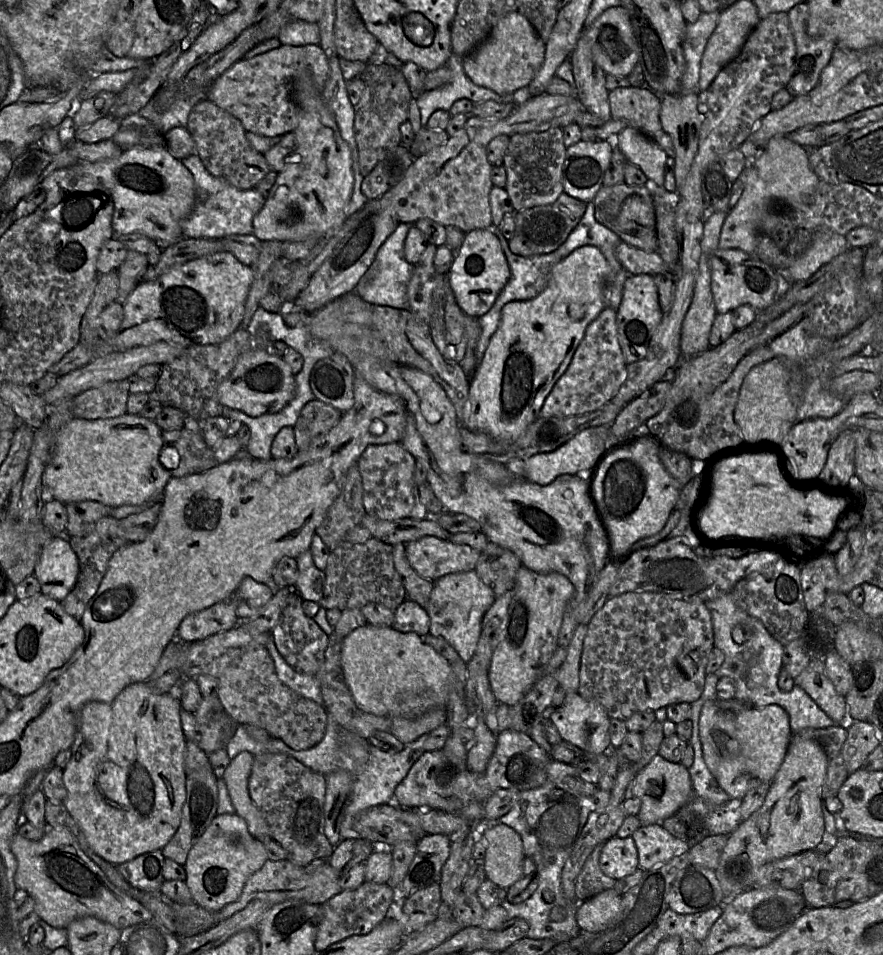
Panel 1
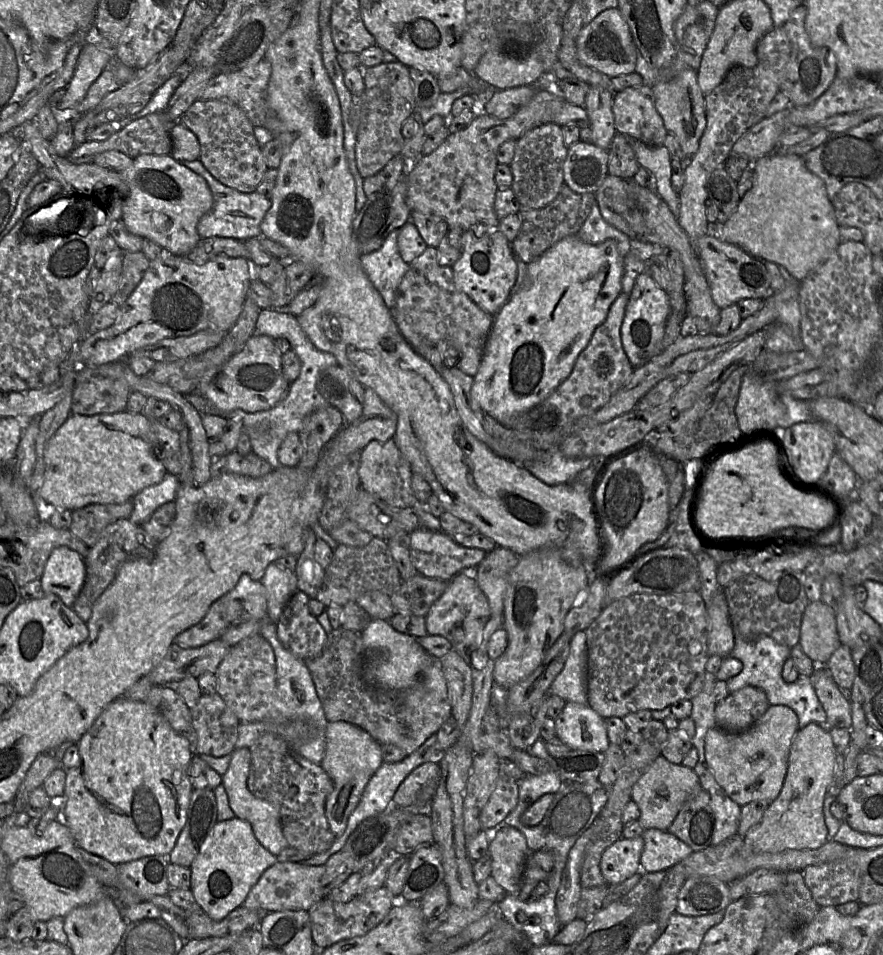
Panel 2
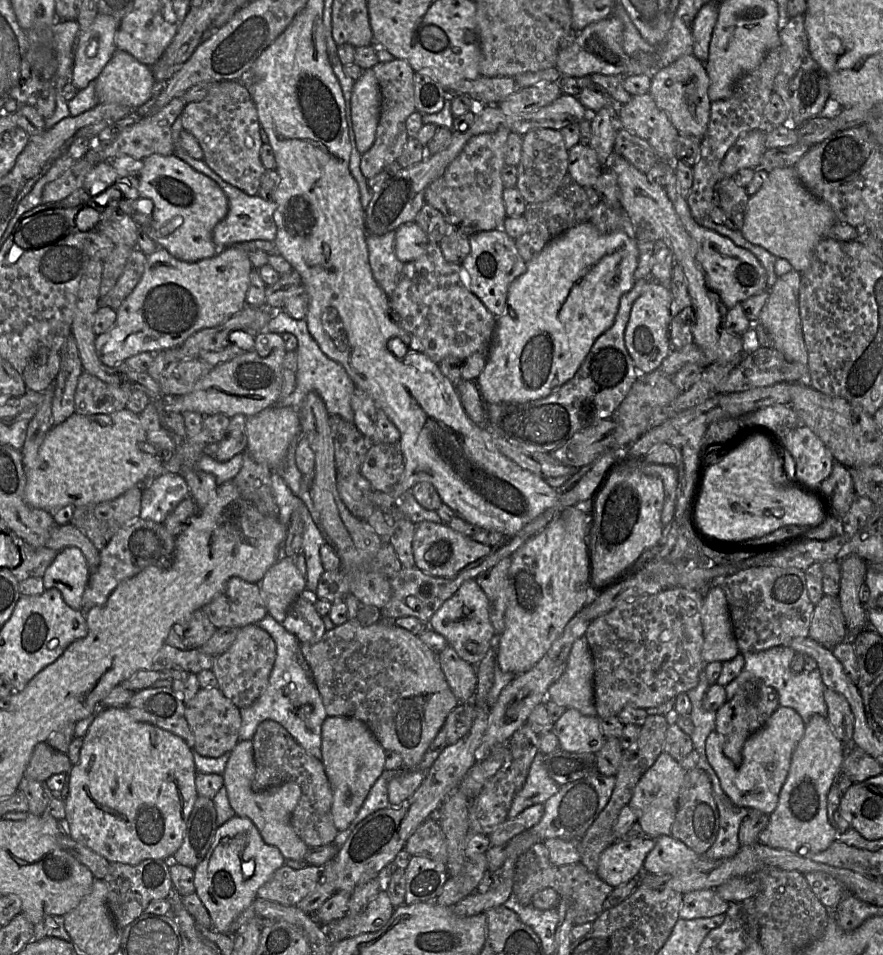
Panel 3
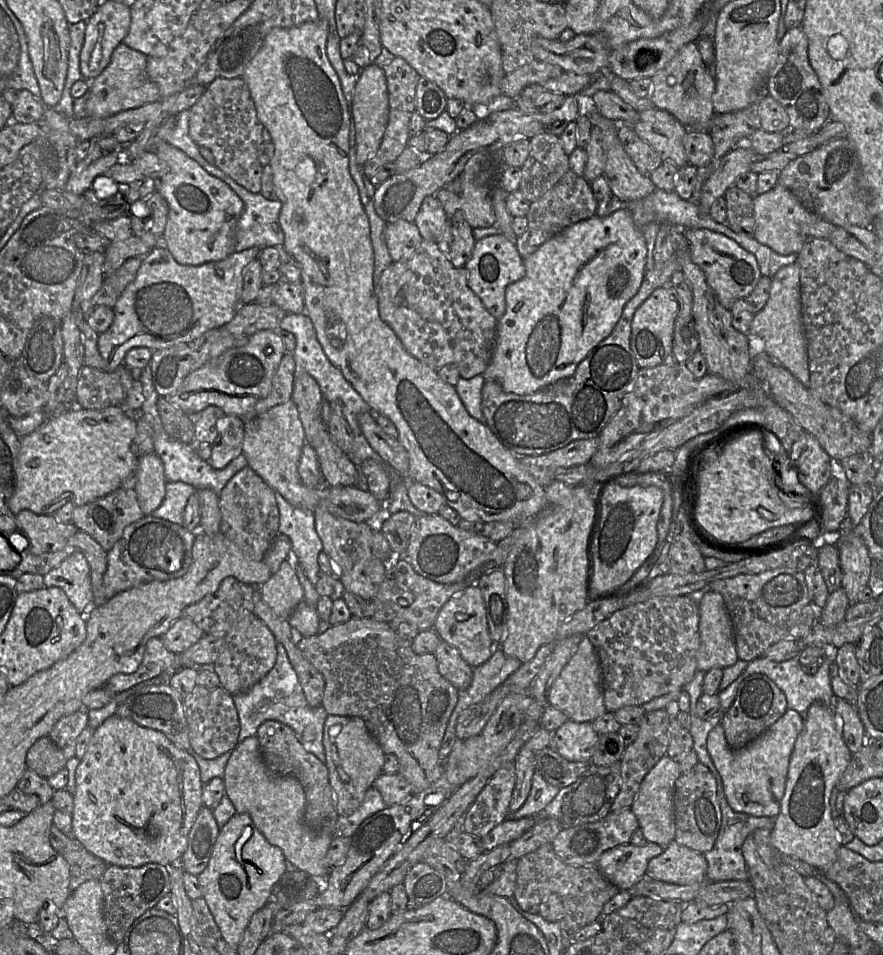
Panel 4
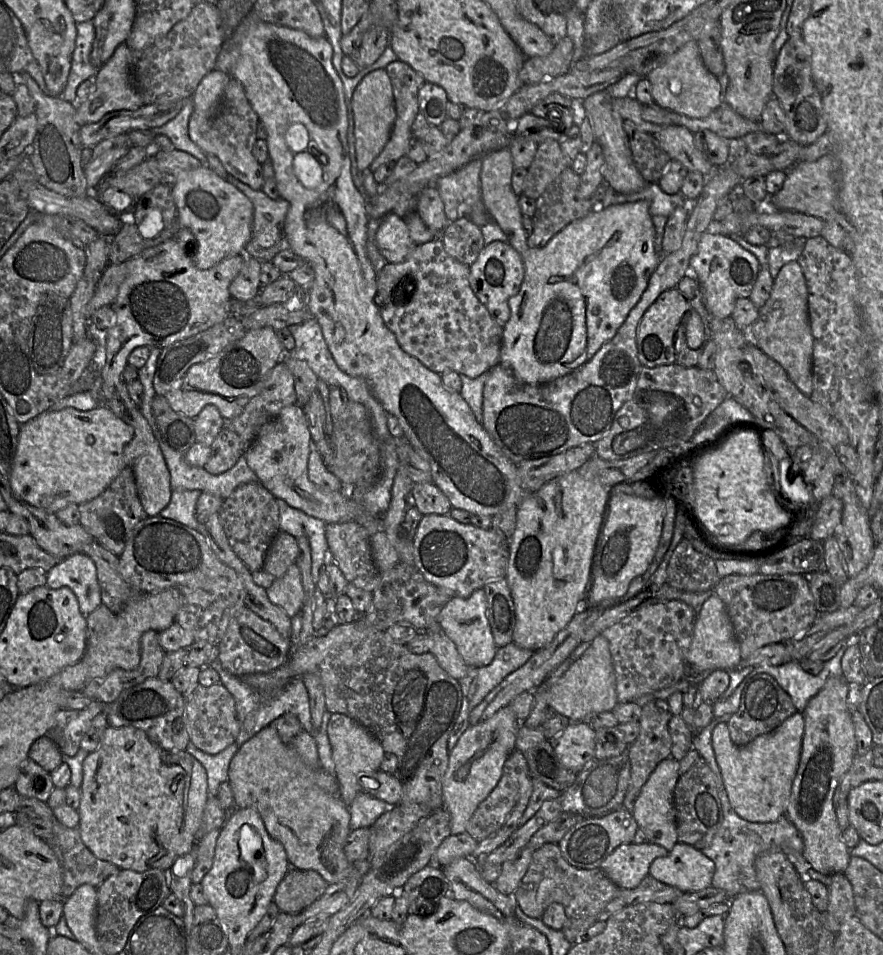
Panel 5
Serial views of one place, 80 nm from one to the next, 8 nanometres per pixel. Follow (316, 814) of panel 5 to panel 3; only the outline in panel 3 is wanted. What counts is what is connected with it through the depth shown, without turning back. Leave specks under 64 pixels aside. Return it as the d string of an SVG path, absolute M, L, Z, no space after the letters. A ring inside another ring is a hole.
M252 740L240 741L230 752L230 758L223 773L224 786L230 806L236 816L250 819L259 831L263 841L280 850L285 859L304 861L309 847L295 833L290 818L300 797L301 787L295 782L262 792L254 792L251 782L255 774Z

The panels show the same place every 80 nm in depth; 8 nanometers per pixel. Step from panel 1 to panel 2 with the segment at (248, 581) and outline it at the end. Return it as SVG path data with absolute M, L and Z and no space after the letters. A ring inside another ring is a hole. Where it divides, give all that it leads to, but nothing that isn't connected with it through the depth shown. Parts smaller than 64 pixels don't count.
M242 574L236 585L210 606L229 624L233 621L265 620L267 591L260 581Z

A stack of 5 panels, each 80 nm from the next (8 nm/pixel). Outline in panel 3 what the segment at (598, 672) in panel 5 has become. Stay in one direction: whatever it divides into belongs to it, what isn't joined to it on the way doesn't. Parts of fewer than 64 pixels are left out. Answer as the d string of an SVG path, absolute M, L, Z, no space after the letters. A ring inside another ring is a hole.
M586 635L574 642L567 667L561 677L550 686L547 700L567 709L574 708L586 716L598 716L594 702L594 659Z

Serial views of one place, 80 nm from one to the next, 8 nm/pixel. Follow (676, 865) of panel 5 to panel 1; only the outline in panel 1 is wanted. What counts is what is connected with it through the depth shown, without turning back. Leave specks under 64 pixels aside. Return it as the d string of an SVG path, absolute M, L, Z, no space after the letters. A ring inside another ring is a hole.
M661 824L641 826L631 836L638 851L639 867L649 870L689 852L690 845L676 838Z

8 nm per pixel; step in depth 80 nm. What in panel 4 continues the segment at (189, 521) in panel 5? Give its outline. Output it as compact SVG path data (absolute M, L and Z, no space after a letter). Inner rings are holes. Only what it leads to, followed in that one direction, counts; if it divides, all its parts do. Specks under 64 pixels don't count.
M167 482L165 498L151 516L183 525L183 514L188 499L197 489L184 482Z

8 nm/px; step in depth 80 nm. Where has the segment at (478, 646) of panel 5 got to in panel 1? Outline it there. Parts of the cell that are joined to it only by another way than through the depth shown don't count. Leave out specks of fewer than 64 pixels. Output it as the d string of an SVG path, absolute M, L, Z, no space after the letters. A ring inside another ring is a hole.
M476 571L448 574L433 582L427 606L430 619L429 634L446 640L465 663L469 663L477 649L485 613L494 603L493 590L478 576Z

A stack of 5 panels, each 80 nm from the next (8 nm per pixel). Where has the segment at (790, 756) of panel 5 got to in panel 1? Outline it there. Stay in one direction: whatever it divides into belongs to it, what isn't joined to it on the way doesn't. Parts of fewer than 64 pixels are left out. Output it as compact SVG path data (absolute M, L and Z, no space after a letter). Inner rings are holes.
M736 698L705 702L699 730L707 767L731 798L740 799L749 789L773 780L786 757L793 734L789 714L780 705L753 707Z

